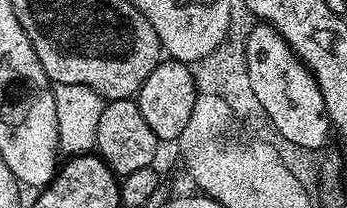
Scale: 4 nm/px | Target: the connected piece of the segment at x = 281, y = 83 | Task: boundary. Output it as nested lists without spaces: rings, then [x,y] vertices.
[[[256,24],[244,39],[246,72],[250,72],[250,88],[264,110],[267,125],[272,125],[292,146],[316,150],[330,138],[330,123],[324,112],[322,92],[304,61],[292,51],[290,44],[267,24]]]

